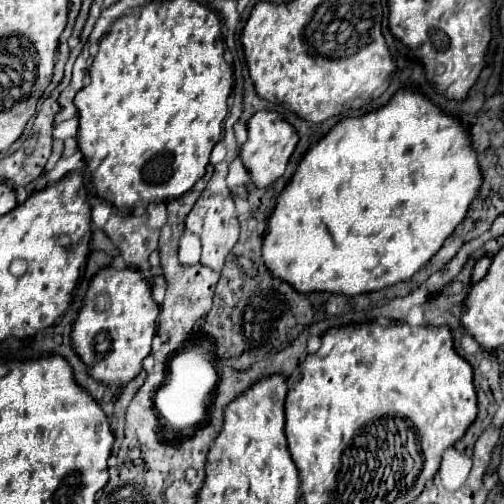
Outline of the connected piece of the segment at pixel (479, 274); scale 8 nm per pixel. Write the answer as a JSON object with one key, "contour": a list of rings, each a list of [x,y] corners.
{"contour":[[[483,256],[477,264],[475,264],[475,268],[473,268],[473,276],[471,276],[471,280],[473,280],[473,284],[477,284],[485,274],[487,274],[487,270],[489,270],[489,264],[491,264],[491,260],[487,258],[487,256]]]}

